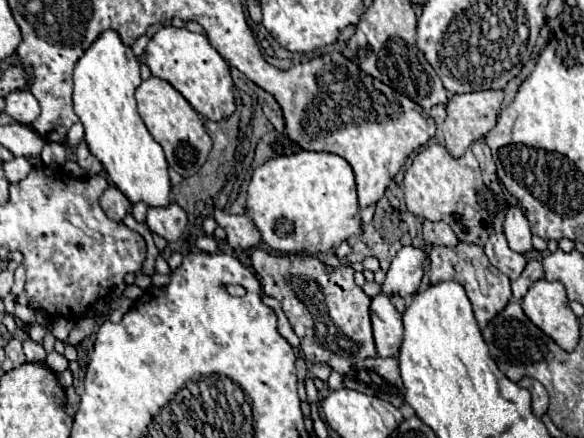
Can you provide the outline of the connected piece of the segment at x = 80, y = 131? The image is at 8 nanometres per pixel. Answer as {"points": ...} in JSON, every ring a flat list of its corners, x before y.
{"points":[[80,121,76,122,68,131,65,145,73,148,80,143,84,138,84,127]]}

